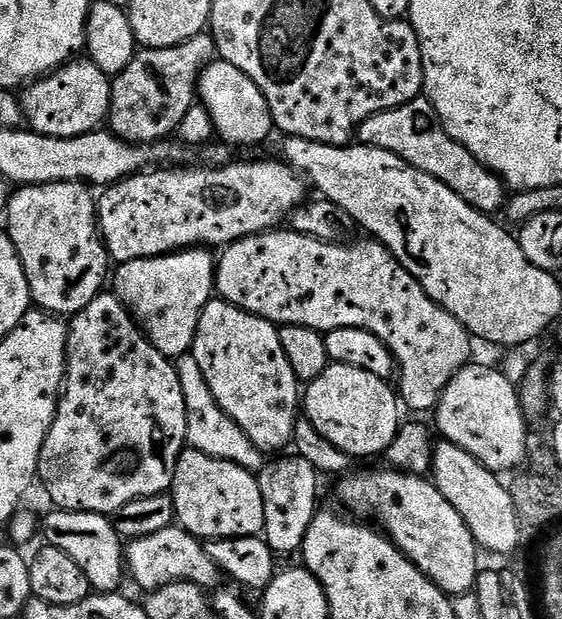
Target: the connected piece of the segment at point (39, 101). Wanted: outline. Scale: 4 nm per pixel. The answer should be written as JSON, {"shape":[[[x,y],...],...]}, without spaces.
{"shape":[[[77,57],[57,71],[25,86],[22,91],[24,118],[27,126],[46,137],[78,137],[105,126],[112,79],[87,57]]]}

